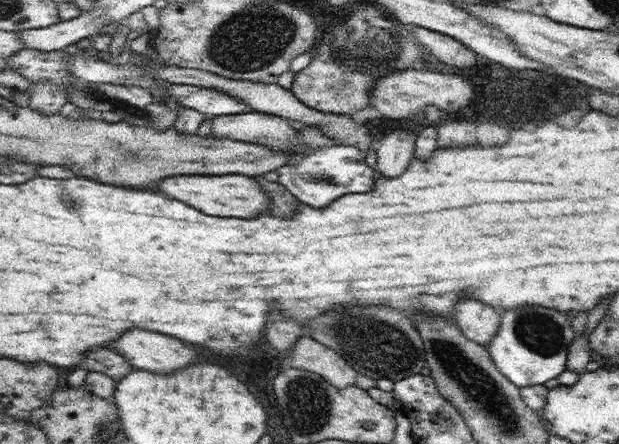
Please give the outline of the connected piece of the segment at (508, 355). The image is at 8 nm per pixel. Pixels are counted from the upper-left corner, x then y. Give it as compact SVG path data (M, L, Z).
M525 306L501 314L501 326L485 348L503 378L521 390L525 386L543 386L545 382L557 380L559 374L567 370L567 350L575 338L577 334L573 334L565 314L541 306Z

